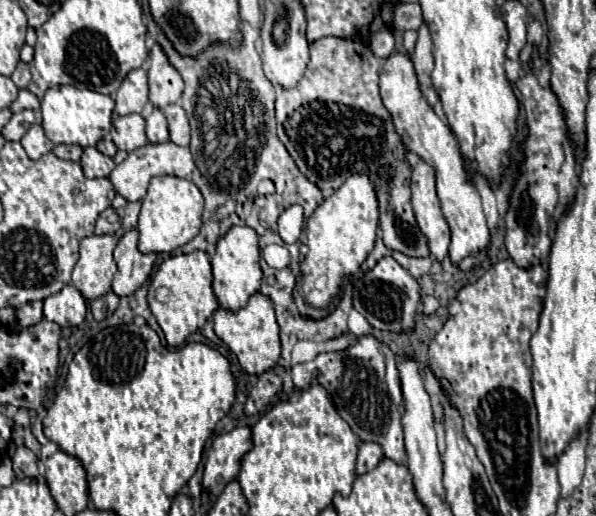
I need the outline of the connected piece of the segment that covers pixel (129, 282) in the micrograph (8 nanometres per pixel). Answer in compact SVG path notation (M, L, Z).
M130 230L126 232L116 250L114 250L114 262L118 266L112 290L116 296L132 296L146 280L150 278L150 272L156 262L156 254L142 254L138 252L138 232Z

